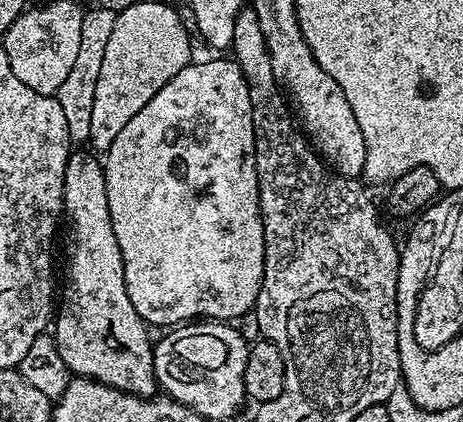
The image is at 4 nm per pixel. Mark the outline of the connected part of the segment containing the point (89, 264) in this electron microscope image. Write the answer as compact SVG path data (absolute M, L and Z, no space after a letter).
M85 150L72 151L65 166L63 206L66 219L71 219L75 245L71 248L71 261L67 264L67 289L64 292L62 289L57 315L53 320L53 339L68 373L79 378L102 380L105 384L120 388L122 392L151 394L156 391L157 381L153 340L152 337L147 337L149 325L141 318L141 314L137 314L133 302L129 302L121 246L117 246L117 234L113 234L113 222L109 218L109 198L105 190L105 174L100 157L90 151L81 151Z

